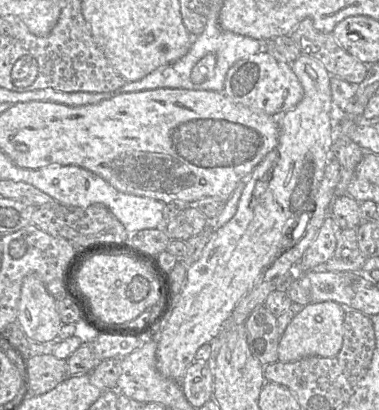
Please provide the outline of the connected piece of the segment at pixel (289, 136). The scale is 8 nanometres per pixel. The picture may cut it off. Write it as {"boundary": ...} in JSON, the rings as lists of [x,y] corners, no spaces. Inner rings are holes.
{"boundary":[[[300,55],[292,64],[303,90],[303,99],[291,110],[279,116],[279,137],[277,146],[254,168],[238,202],[234,216],[222,227],[217,228],[201,257],[188,266],[184,288],[162,324],[157,346],[157,369],[166,378],[180,384],[186,370],[194,362],[198,349],[211,343],[224,329],[224,323],[232,314],[240,300],[251,290],[262,271],[271,263],[280,249],[284,236],[299,222],[304,212],[309,212],[309,204],[314,201],[323,179],[326,164],[331,156],[334,143],[332,112],[334,109],[330,74],[318,60]]]}

